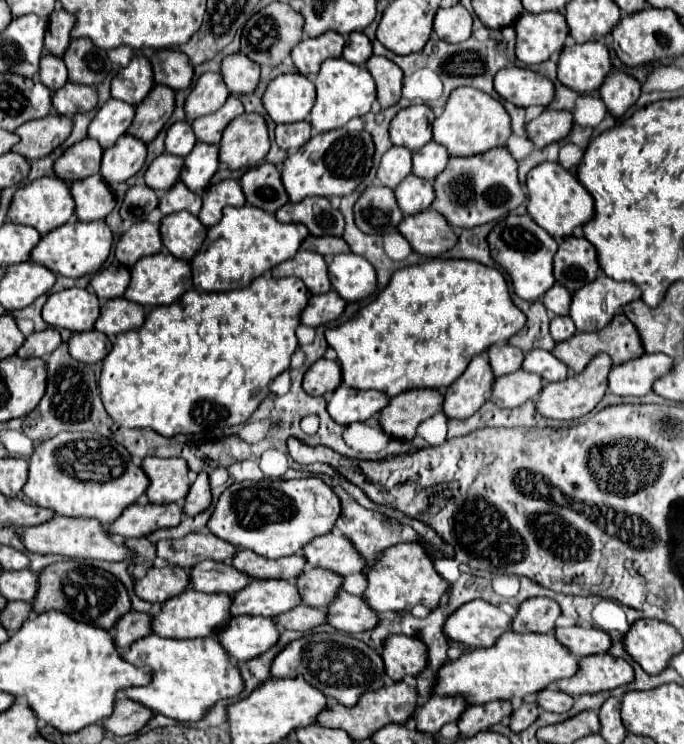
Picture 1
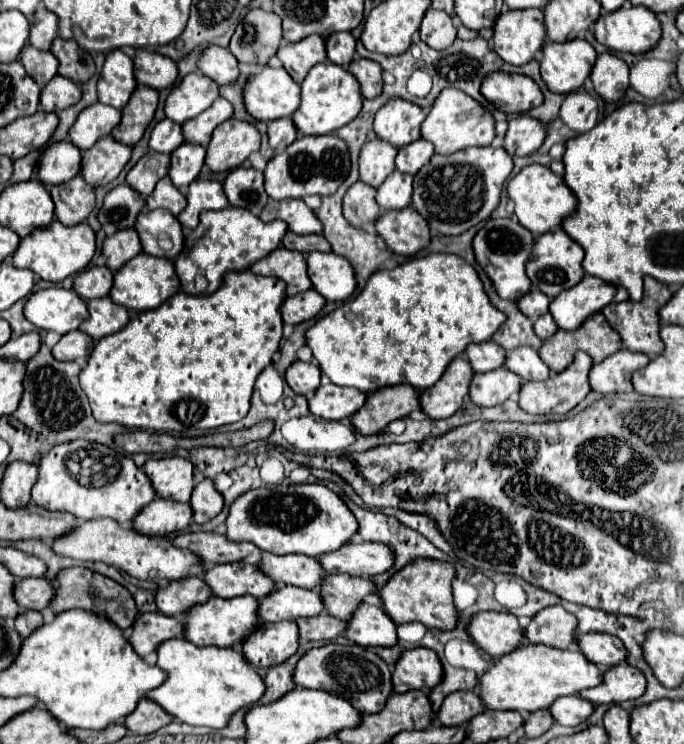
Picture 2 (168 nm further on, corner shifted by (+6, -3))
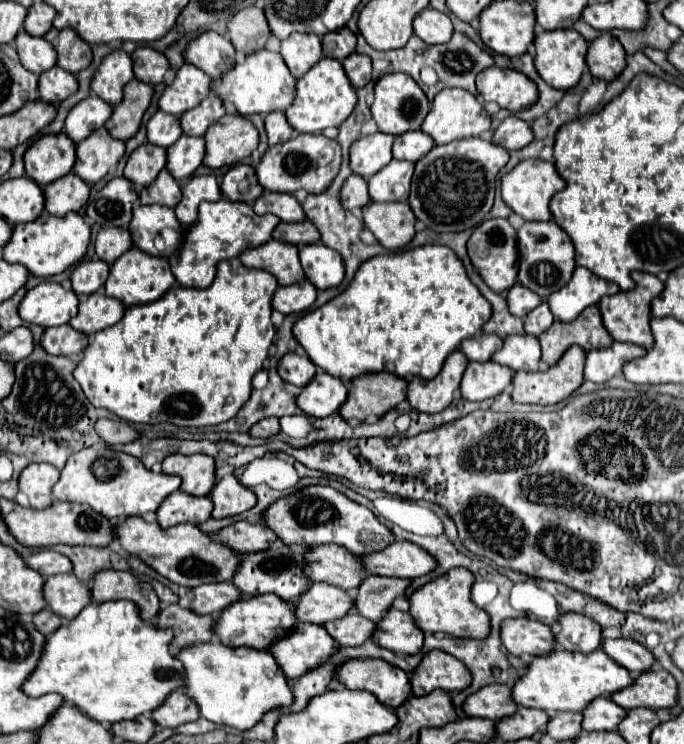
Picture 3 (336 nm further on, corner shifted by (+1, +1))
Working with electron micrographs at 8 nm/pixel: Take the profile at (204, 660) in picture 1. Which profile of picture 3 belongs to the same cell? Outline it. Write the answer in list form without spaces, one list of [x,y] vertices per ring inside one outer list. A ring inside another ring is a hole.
[[[217,640],[183,648],[177,656],[185,668],[185,692],[199,706],[199,714],[209,722],[235,728],[253,728],[263,712],[293,702],[287,678],[279,672],[275,658],[267,650],[231,648]]]

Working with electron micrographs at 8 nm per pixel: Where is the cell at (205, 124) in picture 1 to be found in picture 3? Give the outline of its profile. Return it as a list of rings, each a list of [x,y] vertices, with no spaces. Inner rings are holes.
[[[211,94],[199,104],[199,108],[187,110],[181,116],[183,134],[187,134],[187,136],[203,136],[207,132],[207,128],[211,124],[215,124],[223,114],[225,114],[223,100],[219,96],[215,96],[215,94]]]

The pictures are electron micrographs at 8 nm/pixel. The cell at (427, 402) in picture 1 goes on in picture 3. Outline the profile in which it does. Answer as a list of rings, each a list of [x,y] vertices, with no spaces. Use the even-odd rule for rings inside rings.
[[[365,374],[353,380],[351,398],[347,398],[339,414],[345,420],[363,422],[369,416],[381,418],[403,400],[407,400],[407,380],[395,374]]]

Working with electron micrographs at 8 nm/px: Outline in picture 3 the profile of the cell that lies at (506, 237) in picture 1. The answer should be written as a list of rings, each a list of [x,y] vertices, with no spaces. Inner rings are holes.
[[[491,218],[479,224],[469,242],[467,242],[467,252],[473,262],[473,266],[479,268],[481,278],[485,284],[497,292],[503,294],[507,292],[515,282],[517,282],[517,272],[519,272],[519,256],[517,256],[517,230],[509,224],[505,218]]]

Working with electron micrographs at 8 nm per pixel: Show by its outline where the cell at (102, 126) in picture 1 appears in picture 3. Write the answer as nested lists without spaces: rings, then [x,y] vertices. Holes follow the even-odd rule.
[[[91,94],[89,98],[79,102],[69,112],[69,116],[65,120],[65,134],[73,142],[81,142],[89,134],[93,134],[95,130],[105,126],[105,122],[111,118],[111,114],[113,114],[113,106],[103,102],[99,96]]]

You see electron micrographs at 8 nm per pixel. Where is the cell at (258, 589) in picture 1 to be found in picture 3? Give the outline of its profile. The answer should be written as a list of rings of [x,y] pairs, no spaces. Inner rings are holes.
[[[313,582],[297,600],[293,600],[293,612],[297,622],[323,624],[345,616],[353,608],[353,598],[331,584]]]

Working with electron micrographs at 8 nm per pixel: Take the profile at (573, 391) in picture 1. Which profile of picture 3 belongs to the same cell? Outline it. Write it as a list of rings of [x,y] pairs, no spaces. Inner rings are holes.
[[[571,346],[563,354],[563,358],[559,360],[559,364],[555,364],[553,368],[539,370],[539,372],[523,372],[523,370],[515,372],[511,398],[515,402],[521,402],[521,404],[543,404],[543,406],[563,402],[565,398],[569,398],[585,382],[585,376],[583,376],[585,358],[587,358],[587,352],[581,346]]]

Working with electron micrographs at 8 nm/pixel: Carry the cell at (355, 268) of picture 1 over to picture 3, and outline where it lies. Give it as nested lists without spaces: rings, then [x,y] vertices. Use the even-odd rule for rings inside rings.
[[[321,242],[303,246],[299,258],[307,280],[319,290],[337,288],[345,278],[345,264],[341,254],[329,246],[323,246]]]

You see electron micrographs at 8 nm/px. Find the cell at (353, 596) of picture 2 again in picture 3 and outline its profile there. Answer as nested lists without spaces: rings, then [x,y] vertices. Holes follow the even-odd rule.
[[[365,576],[355,590],[355,610],[373,622],[379,622],[393,598],[405,592],[407,584],[409,580],[403,578]]]

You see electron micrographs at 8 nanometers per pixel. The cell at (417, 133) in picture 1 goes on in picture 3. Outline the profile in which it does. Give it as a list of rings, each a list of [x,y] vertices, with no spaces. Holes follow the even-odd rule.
[[[387,74],[375,84],[375,100],[371,104],[371,114],[381,132],[397,138],[409,130],[419,130],[427,112],[429,112],[429,100],[411,76]]]

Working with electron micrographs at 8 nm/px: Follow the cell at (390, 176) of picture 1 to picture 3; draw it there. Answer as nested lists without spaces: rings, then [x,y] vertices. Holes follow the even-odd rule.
[[[375,132],[371,136],[363,136],[353,142],[349,158],[351,158],[351,170],[363,178],[371,178],[381,168],[385,168],[391,160],[391,148],[393,148],[391,134]]]

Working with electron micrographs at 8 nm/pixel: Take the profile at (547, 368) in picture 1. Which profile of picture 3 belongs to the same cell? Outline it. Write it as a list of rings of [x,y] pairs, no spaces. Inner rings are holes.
[[[509,336],[499,352],[495,352],[493,360],[497,364],[509,366],[511,370],[527,370],[537,372],[541,370],[541,348],[535,336]]]

